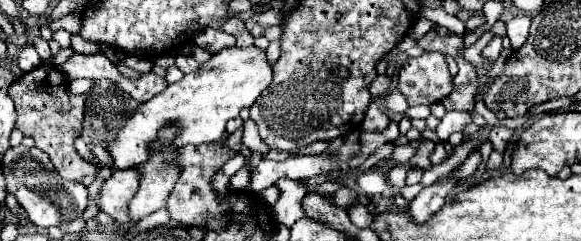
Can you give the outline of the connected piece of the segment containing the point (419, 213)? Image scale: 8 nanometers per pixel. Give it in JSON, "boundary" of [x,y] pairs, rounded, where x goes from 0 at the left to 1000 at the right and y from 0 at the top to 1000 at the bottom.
{"boundary":[[[775,743],[771,759],[747,759],[740,776],[730,776],[709,834],[702,859],[702,884],[709,900],[709,917],[719,925],[733,925],[775,817],[778,801],[778,768],[785,759],[785,743]]]}

